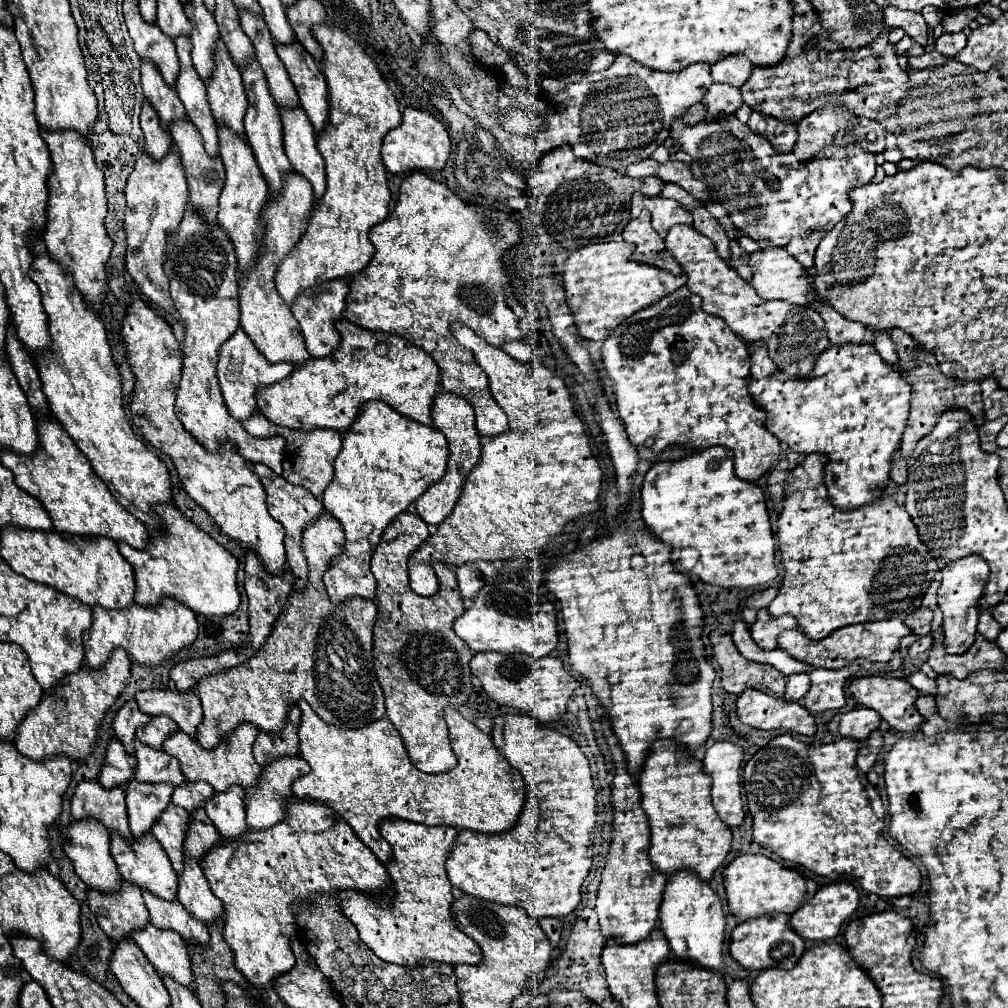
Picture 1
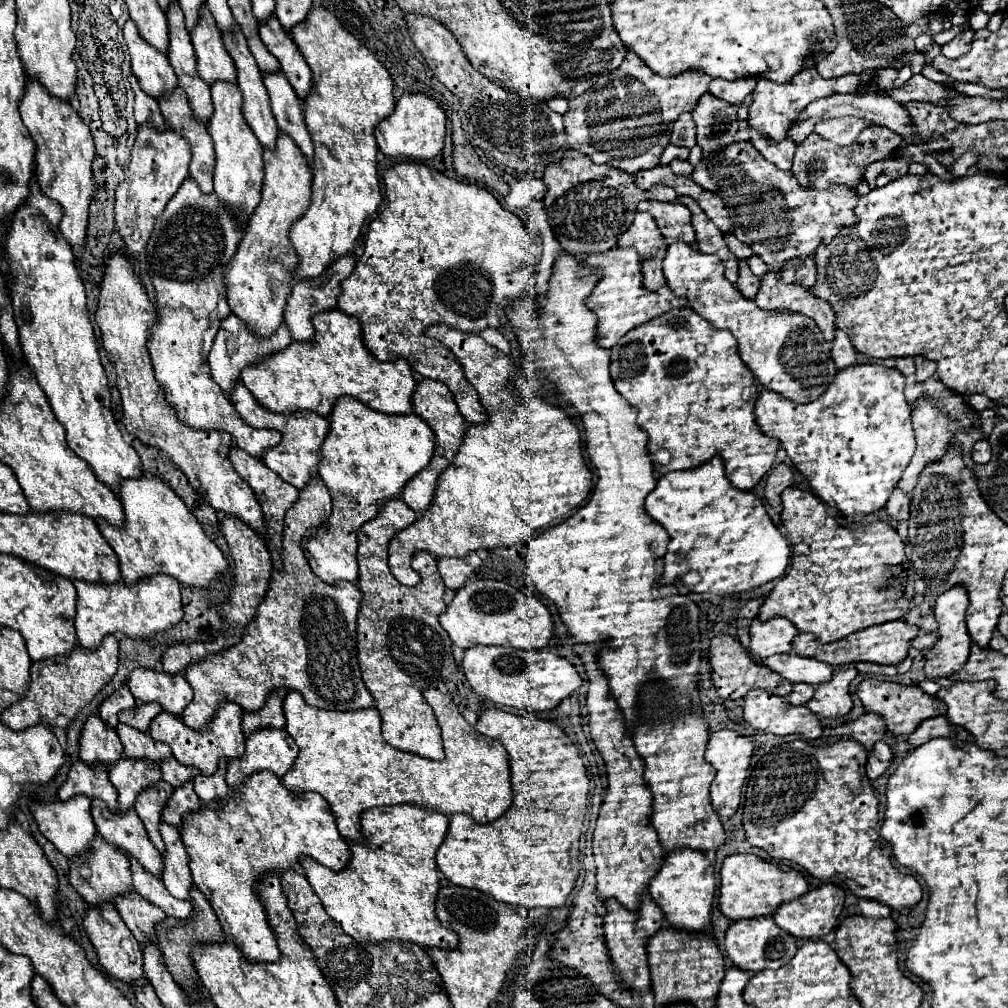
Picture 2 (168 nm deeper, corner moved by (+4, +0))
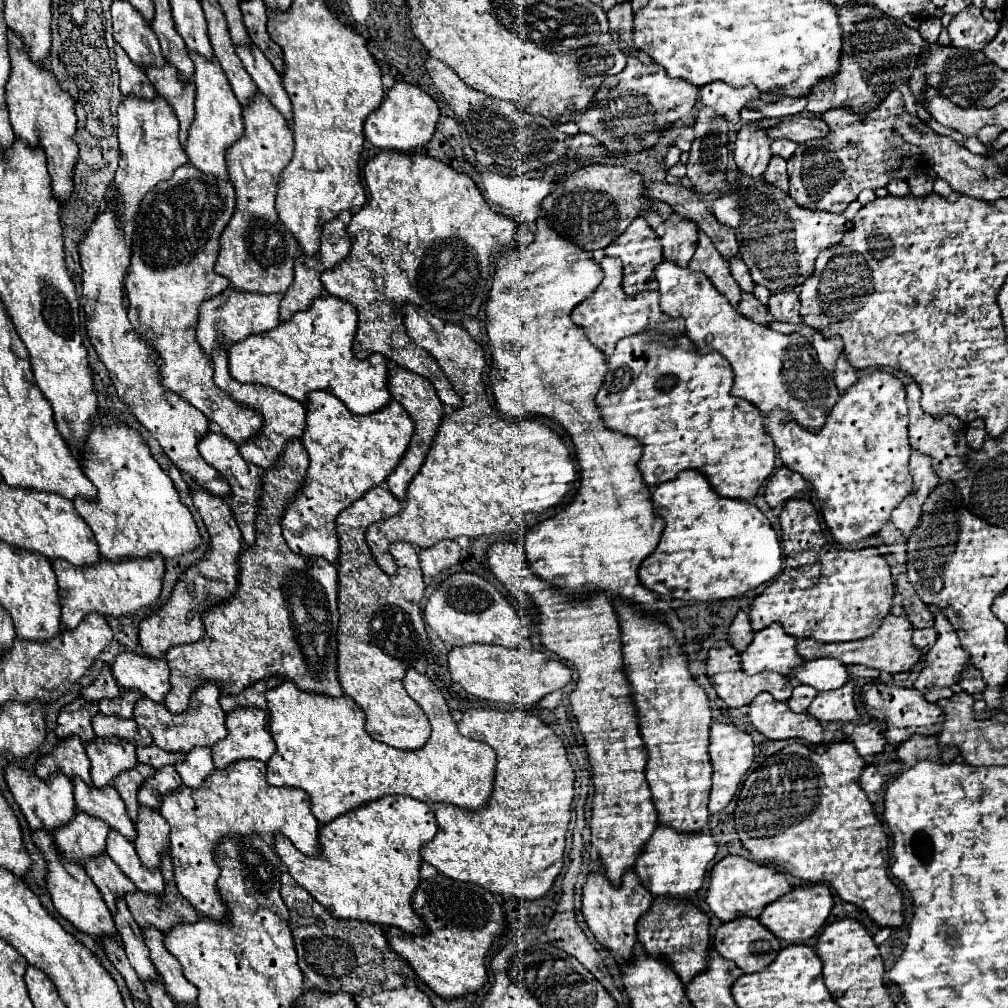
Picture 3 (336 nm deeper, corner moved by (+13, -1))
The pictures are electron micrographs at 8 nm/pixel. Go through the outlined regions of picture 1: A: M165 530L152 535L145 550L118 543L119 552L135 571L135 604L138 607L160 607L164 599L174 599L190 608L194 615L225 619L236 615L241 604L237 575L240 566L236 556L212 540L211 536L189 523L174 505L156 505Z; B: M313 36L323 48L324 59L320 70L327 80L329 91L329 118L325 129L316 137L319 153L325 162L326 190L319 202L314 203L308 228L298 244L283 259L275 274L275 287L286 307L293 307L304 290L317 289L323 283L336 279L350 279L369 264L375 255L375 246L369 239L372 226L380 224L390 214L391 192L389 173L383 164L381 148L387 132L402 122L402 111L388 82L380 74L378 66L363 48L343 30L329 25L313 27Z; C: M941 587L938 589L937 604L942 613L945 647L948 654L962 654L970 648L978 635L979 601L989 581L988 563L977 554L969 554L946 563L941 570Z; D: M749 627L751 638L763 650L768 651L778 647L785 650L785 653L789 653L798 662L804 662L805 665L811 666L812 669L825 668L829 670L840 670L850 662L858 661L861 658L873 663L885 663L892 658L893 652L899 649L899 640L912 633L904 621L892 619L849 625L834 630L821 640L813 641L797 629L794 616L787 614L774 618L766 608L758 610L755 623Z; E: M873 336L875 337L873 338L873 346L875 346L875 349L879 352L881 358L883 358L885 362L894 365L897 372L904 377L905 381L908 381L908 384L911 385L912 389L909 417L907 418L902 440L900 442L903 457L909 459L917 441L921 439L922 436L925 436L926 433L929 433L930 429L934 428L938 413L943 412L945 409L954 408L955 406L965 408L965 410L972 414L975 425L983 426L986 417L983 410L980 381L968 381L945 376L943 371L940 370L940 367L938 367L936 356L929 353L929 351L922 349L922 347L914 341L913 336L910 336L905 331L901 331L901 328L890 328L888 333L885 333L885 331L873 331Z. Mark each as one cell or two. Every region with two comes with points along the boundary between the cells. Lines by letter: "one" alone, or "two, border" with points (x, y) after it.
A: one
B: one
C: one
D: two, border (796, 629), (785, 629), (776, 638), (778, 646)
E: two, border (888, 332), (889, 339), (895, 348), (897, 359), (893, 364)

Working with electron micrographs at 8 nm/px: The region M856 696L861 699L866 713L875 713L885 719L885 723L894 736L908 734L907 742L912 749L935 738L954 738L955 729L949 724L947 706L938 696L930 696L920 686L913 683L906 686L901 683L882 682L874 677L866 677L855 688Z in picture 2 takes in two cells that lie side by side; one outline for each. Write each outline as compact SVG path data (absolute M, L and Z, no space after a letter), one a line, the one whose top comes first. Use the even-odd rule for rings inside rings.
M866 677L855 688L856 696L861 699L866 713L875 713L885 719L885 723L894 736L912 734L924 720L938 716L946 716L947 706L938 696L930 696L920 686L913 683L906 686L901 683L882 682L874 677Z
M946 716L924 720L917 730L908 734L907 742L912 749L919 748L922 744L935 738L954 738L955 729L949 724Z

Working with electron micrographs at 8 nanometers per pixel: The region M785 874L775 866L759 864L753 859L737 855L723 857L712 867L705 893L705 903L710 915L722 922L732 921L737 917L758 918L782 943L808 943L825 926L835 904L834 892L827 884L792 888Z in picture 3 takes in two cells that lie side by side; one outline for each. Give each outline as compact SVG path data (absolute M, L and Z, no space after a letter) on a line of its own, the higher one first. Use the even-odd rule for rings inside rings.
M737 855L723 857L712 867L705 893L705 903L708 905L710 915L722 922L732 921L737 917L758 918L766 905L792 891L785 874L786 872L775 866L759 864L753 859L748 860Z
M810 884L807 887L792 888L783 897L766 905L758 919L771 933L784 944L808 943L808 940L821 932L835 904L834 892L827 884Z

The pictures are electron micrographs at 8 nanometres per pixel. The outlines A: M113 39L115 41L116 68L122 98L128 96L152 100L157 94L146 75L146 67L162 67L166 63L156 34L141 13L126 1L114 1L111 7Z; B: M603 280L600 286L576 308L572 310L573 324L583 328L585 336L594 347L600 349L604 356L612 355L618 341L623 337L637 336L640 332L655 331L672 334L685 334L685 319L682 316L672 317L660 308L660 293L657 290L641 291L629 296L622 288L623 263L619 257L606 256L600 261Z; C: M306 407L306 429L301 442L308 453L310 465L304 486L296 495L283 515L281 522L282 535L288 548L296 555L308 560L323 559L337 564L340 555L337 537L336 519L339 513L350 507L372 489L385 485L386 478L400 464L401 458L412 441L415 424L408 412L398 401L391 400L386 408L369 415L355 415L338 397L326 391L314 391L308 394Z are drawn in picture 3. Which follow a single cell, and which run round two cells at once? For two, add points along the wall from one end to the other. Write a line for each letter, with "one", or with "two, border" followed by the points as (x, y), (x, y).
A: two, border (115, 44), (123, 50), (130, 60), (144, 70)
B: one
C: one

